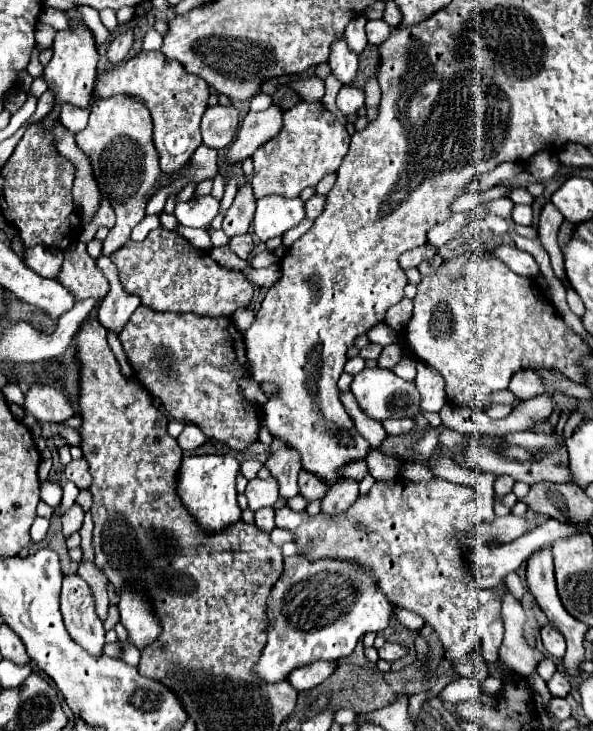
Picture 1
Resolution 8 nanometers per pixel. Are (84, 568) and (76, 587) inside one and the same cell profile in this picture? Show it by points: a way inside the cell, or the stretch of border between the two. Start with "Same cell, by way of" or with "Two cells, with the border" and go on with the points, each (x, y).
Two cells, with the border (78, 574), (89, 584), (89, 587), (93, 592), (95, 602), (95, 613), (99, 616), (99, 619), (102, 622)

